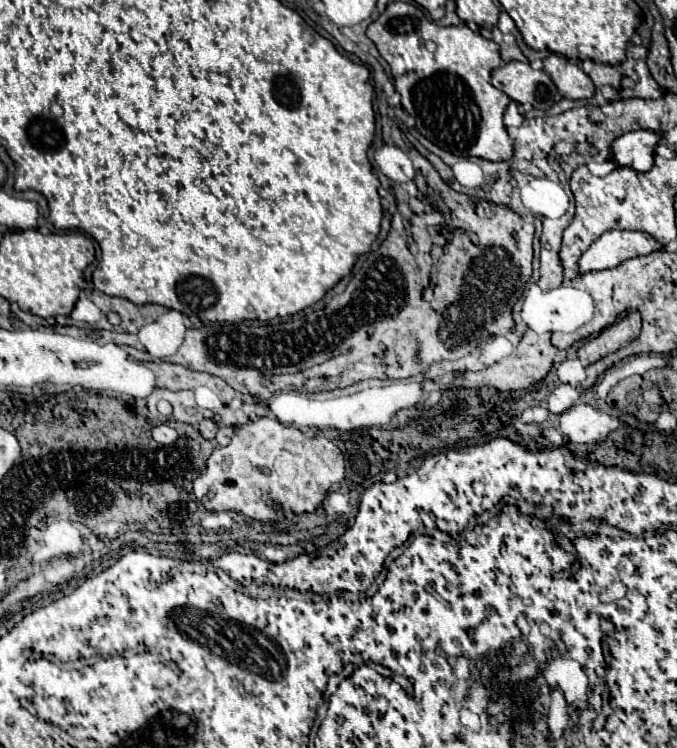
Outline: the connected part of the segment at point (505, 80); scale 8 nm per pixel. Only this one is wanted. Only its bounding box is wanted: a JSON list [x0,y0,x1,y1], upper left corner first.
[491,62,557,110]

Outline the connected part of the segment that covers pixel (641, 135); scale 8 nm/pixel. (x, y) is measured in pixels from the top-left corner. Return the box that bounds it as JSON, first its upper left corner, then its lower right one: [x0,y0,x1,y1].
[611,130,659,172]

